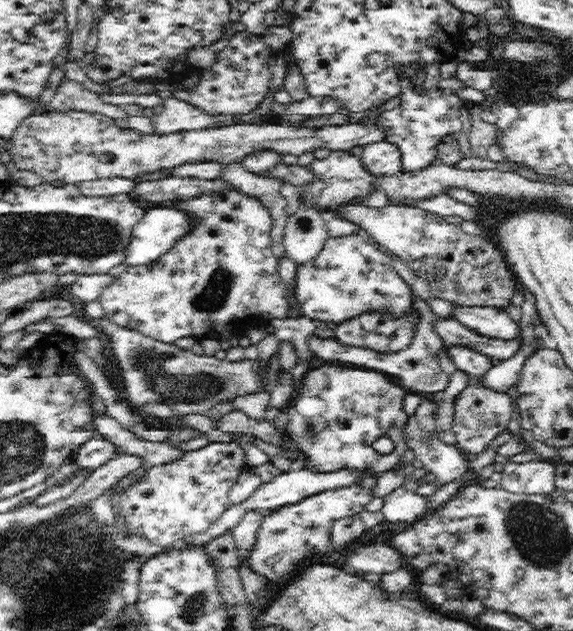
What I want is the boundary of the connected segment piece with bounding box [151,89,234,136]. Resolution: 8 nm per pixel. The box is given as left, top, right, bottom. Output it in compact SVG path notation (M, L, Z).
M173 89L170 96L162 98L162 110L160 113L152 115L151 121L154 134L168 136L168 134L176 134L176 132L185 130L208 129L220 121L228 124L230 118L234 118L234 116L208 116L206 113L200 112L188 101L176 97Z

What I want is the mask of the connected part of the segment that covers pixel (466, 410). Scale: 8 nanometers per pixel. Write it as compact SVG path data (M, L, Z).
M474 384L462 392L456 406L454 434L457 438L458 450L469 457L477 457L492 446L499 434L506 430L514 430L518 420L517 404L507 393L496 393L484 390Z

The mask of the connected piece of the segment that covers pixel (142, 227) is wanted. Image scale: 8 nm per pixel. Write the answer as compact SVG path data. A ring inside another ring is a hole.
M170 208L150 209L134 226L124 255L124 264L142 266L154 262L189 229L184 213Z

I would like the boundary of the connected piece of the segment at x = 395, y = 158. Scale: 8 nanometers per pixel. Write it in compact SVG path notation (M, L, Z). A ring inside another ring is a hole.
M388 141L366 145L362 152L364 165L376 175L391 175L402 170L403 157L400 147Z

